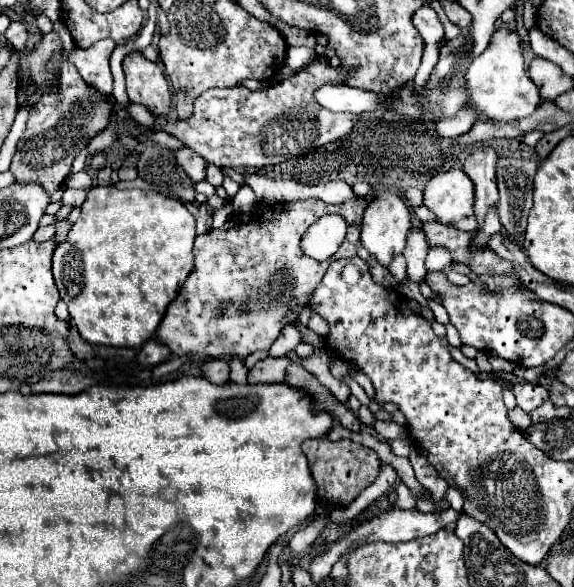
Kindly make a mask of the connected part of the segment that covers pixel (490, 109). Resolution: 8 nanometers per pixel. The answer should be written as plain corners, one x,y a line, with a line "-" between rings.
506,28
496,30
490,46
468,66
466,80
470,94
468,106
478,110
488,120
518,120
532,114
532,110
536,110
536,106
542,102
538,88
534,86
534,82
528,78
528,72
524,70
522,48
518,34
514,30
506,30

